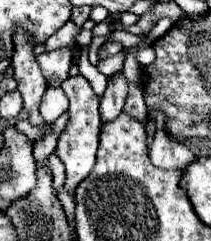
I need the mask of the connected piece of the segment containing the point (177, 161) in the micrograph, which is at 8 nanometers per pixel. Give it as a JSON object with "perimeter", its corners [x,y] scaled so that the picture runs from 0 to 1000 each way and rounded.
{"perimeter":[[[711,456],[692,481],[701,506],[739,515],[739,548],[711,598],[711,664],[749,697],[882,697],[919,639],[844,581],[806,581],[806,556],[787,548],[787,481],[758,456]]]}

